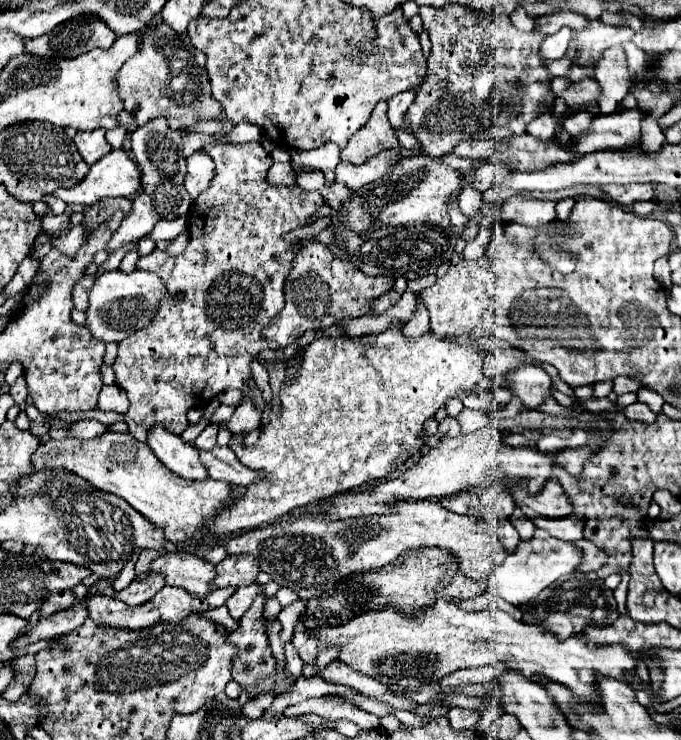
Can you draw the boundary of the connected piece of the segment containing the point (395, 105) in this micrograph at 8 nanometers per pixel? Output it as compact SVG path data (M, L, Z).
M408 90L408 92L400 92L396 96L392 96L388 100L388 118L390 118L390 124L394 128L406 128L406 122L404 122L404 112L408 110L408 106L414 102L416 98L416 90Z

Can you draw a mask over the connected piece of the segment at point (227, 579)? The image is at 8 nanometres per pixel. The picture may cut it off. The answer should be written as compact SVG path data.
M230 554L222 562L216 564L216 580L212 580L214 588L224 586L248 586L256 582L258 576L258 564L248 554Z

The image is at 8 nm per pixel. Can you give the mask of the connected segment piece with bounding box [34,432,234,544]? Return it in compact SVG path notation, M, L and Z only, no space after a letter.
M108 432L92 440L64 438L40 444L38 452L34 454L34 468L64 468L88 480L98 490L124 498L146 520L164 530L166 540L174 544L189 539L184 530L200 528L202 524L212 520L218 510L222 510L232 500L234 492L234 488L226 482L218 482L212 478L180 480L180 476L172 476L172 472L168 472L168 468L164 468L164 464L156 460L156 454L152 454L146 444L140 444L130 434L118 432Z

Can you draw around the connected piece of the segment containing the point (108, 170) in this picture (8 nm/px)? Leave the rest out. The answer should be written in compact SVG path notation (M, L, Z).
M120 148L120 150L112 150L102 160L98 160L96 164L92 164L90 172L86 174L86 178L80 184L76 184L74 188L58 188L54 192L54 196L60 198L60 200L64 200L66 204L86 204L86 206L92 206L100 198L106 198L106 196L126 196L128 198L128 196L140 192L140 188L142 188L140 170L130 160L130 156Z

